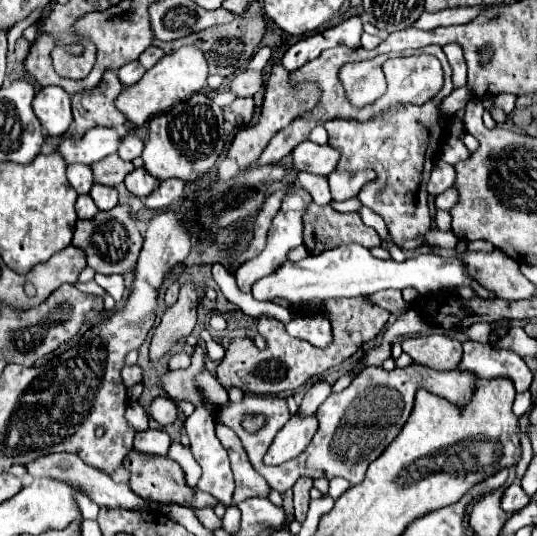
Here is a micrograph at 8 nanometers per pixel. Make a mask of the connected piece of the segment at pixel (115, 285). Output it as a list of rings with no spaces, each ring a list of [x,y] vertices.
[[[95,274],[95,282],[105,288],[115,300],[121,300],[125,294],[125,284],[123,284],[123,276],[107,276],[107,274]]]

